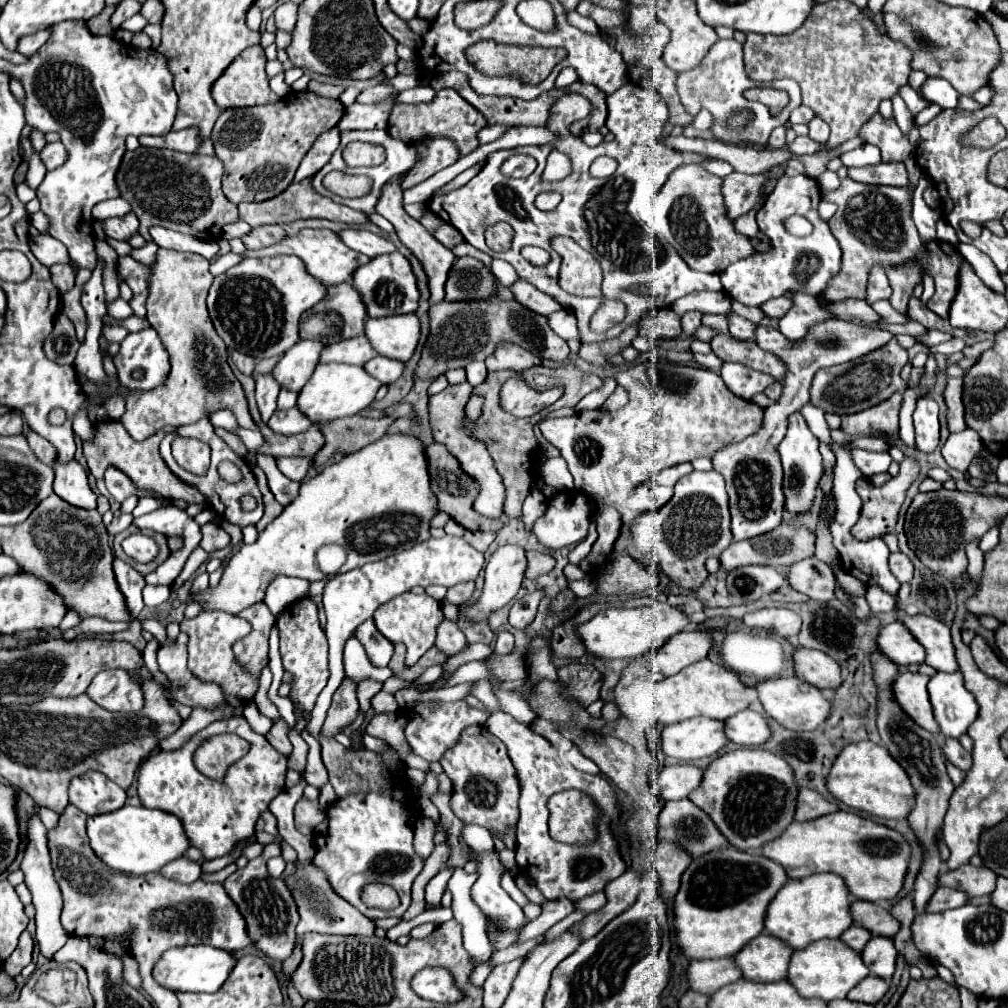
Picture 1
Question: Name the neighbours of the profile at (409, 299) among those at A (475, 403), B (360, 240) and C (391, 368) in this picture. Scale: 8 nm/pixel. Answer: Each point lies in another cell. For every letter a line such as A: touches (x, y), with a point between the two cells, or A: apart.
A: apart
B: touches (384, 254)
C: apart

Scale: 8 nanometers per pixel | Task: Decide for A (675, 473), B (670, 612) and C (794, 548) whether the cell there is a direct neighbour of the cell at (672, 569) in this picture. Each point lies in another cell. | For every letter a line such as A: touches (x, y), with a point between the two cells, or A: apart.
A: touches (682, 477)
B: apart
C: touches (725, 548)

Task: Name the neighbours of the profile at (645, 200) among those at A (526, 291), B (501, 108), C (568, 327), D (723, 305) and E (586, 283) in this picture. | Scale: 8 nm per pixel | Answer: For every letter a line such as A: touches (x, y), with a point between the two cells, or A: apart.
A: touches (542, 291)
B: touches (550, 108)
C: touches (576, 321)
D: touches (693, 292)
E: touches (560, 266)

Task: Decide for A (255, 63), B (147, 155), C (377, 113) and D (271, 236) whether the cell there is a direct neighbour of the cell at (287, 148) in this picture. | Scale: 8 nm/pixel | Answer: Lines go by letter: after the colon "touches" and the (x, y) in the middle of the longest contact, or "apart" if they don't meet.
A: touches (249, 106)
B: touches (222, 179)
C: touches (341, 116)
D: apart

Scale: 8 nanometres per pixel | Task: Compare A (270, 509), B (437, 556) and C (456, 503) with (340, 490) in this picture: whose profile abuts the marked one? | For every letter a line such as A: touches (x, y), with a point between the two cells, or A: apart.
A: touches (273, 520)
B: touches (385, 557)
C: touches (429, 478)

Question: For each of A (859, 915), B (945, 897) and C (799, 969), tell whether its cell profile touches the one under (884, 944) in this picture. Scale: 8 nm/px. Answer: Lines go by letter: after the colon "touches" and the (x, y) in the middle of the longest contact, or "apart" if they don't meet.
A: touches (883, 935)
B: apart
C: touches (865, 963)

